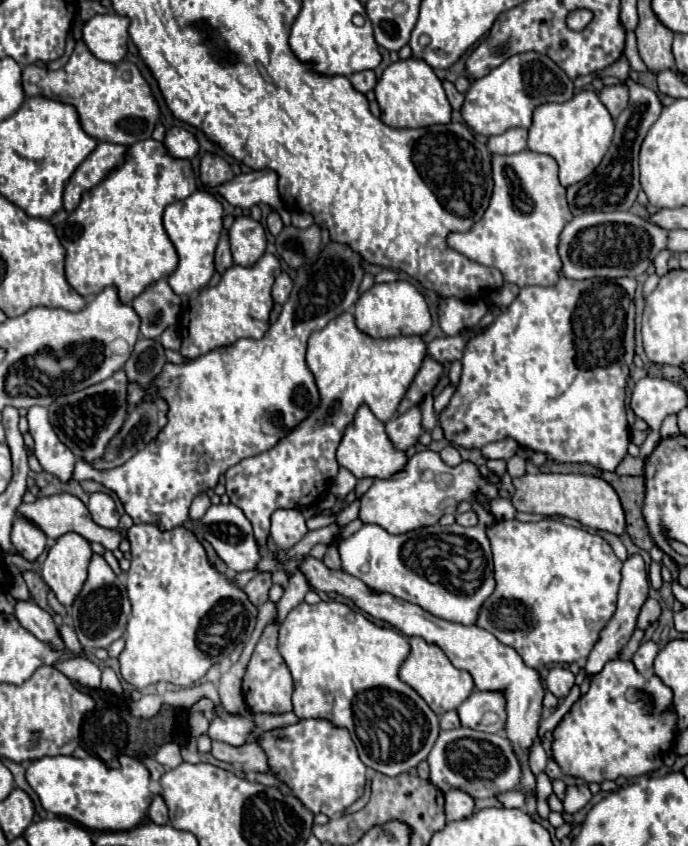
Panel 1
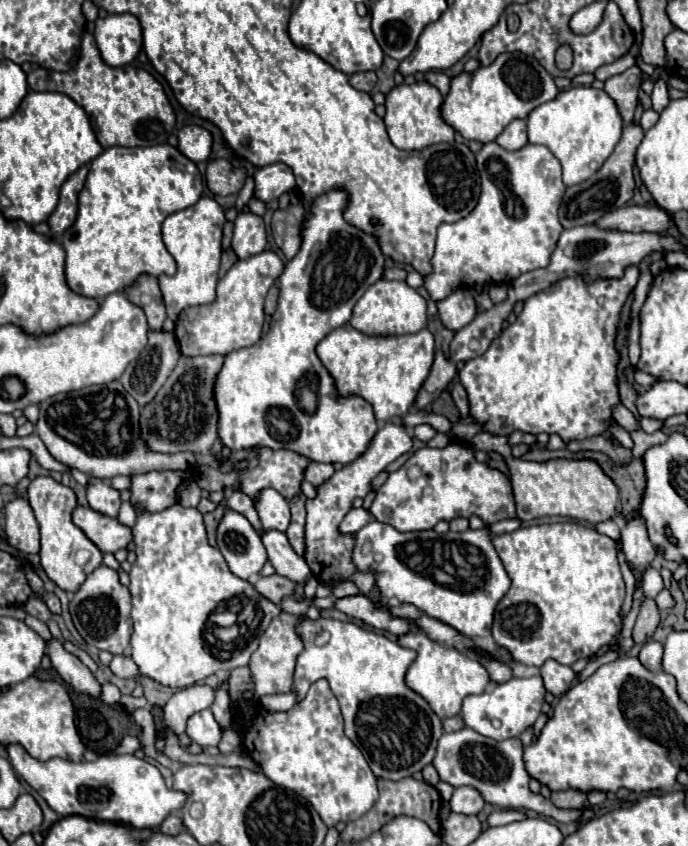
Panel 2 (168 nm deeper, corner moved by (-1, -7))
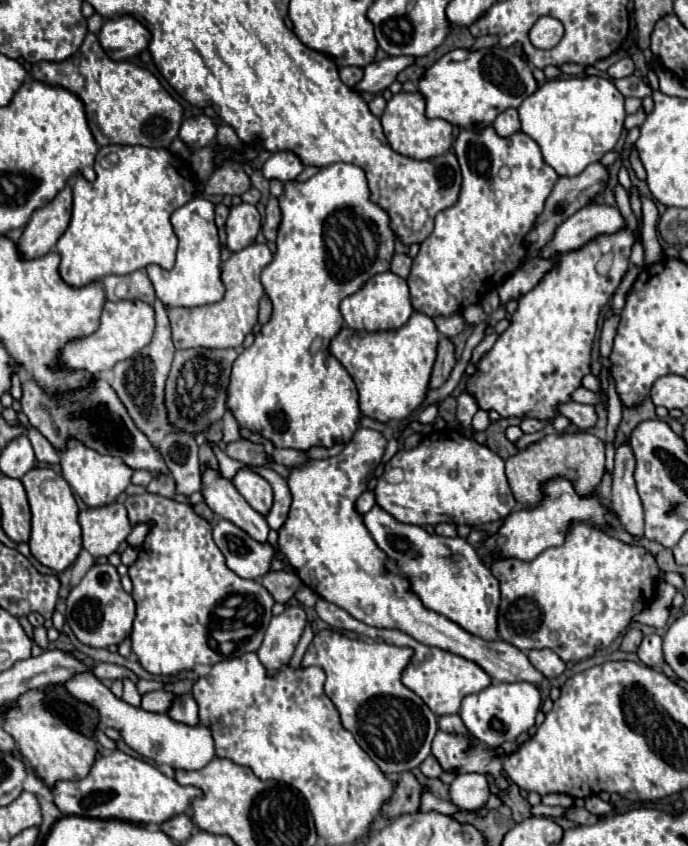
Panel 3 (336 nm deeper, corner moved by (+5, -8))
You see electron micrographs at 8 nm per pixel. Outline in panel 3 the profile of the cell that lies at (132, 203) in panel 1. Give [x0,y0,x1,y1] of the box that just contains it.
[56,145,196,287]

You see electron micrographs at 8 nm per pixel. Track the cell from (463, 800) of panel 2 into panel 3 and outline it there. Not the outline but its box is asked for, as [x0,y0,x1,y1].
[450,773,488,811]

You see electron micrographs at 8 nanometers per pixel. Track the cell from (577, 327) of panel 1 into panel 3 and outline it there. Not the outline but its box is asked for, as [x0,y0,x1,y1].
[466,229,634,421]

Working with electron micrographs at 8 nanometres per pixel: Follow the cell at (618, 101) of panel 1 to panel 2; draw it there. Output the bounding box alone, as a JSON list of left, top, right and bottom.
[606,66,642,124]

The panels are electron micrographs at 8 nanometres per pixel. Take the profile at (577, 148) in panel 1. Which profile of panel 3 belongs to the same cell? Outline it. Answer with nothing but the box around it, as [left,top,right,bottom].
[518,77,624,177]

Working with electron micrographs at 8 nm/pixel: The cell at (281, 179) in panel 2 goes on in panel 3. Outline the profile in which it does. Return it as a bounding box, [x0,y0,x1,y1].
[262,151,304,183]

